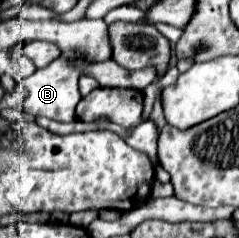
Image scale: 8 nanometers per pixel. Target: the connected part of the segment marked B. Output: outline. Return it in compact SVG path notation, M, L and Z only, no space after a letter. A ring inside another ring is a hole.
M62 53L56 61L52 61L50 65L38 69L34 75L24 79L24 87L26 87L26 99L22 105L24 115L32 119L48 117L48 119L62 121L62 123L76 121L76 105L80 101L80 91L78 91L80 71L72 65L72 59L76 57L78 55L74 53Z

